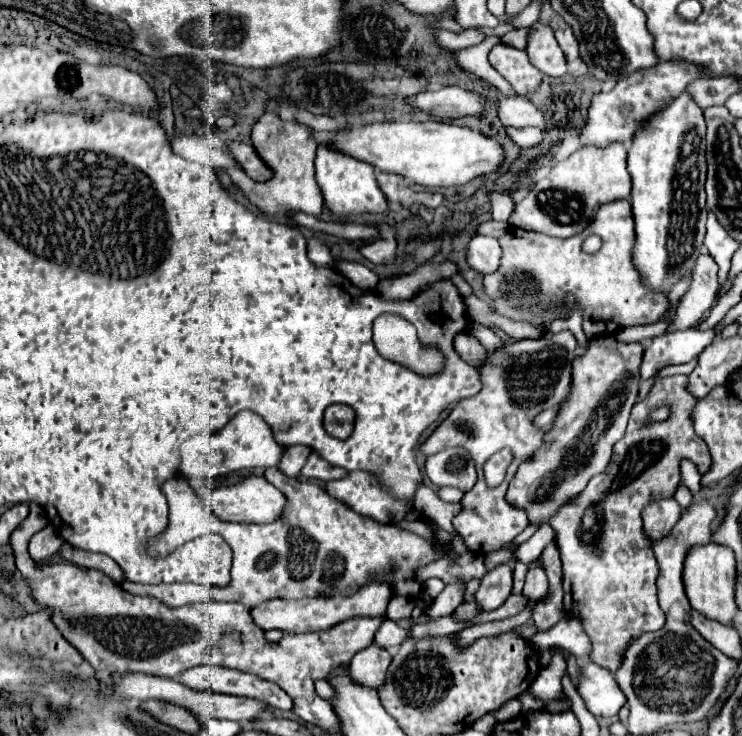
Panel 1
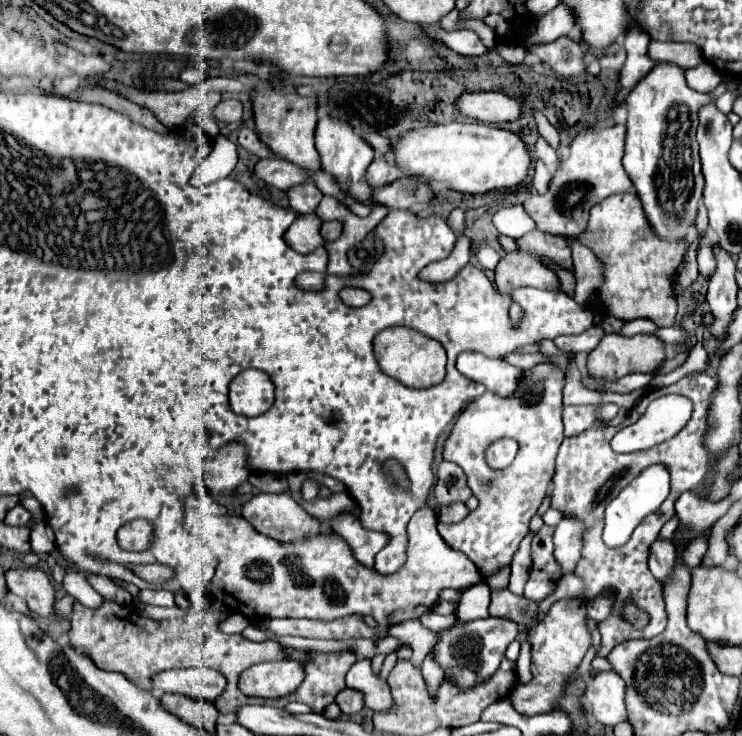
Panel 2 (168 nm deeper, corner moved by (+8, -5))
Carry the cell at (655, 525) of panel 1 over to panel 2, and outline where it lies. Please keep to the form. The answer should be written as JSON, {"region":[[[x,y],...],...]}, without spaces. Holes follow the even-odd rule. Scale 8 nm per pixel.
{"region":[[[656,539],[654,545],[650,547],[650,571],[652,575],[664,583],[664,577],[672,573],[672,565],[676,565],[676,549],[672,541],[662,541]]]}

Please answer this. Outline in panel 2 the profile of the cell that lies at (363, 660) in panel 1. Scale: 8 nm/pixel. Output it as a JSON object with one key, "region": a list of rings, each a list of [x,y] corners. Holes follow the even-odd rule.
{"region":[[[360,659],[350,667],[346,675],[346,685],[362,691],[366,697],[366,707],[370,707],[372,711],[388,711],[394,705],[390,687],[372,673],[370,659]]]}

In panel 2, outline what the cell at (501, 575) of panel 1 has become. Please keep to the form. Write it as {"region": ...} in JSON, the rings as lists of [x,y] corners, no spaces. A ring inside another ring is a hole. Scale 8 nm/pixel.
{"region":[[[508,589],[492,591],[490,615],[510,619],[518,625],[530,625],[538,615],[538,603],[534,603],[532,599],[526,599],[522,595],[514,595]]]}

